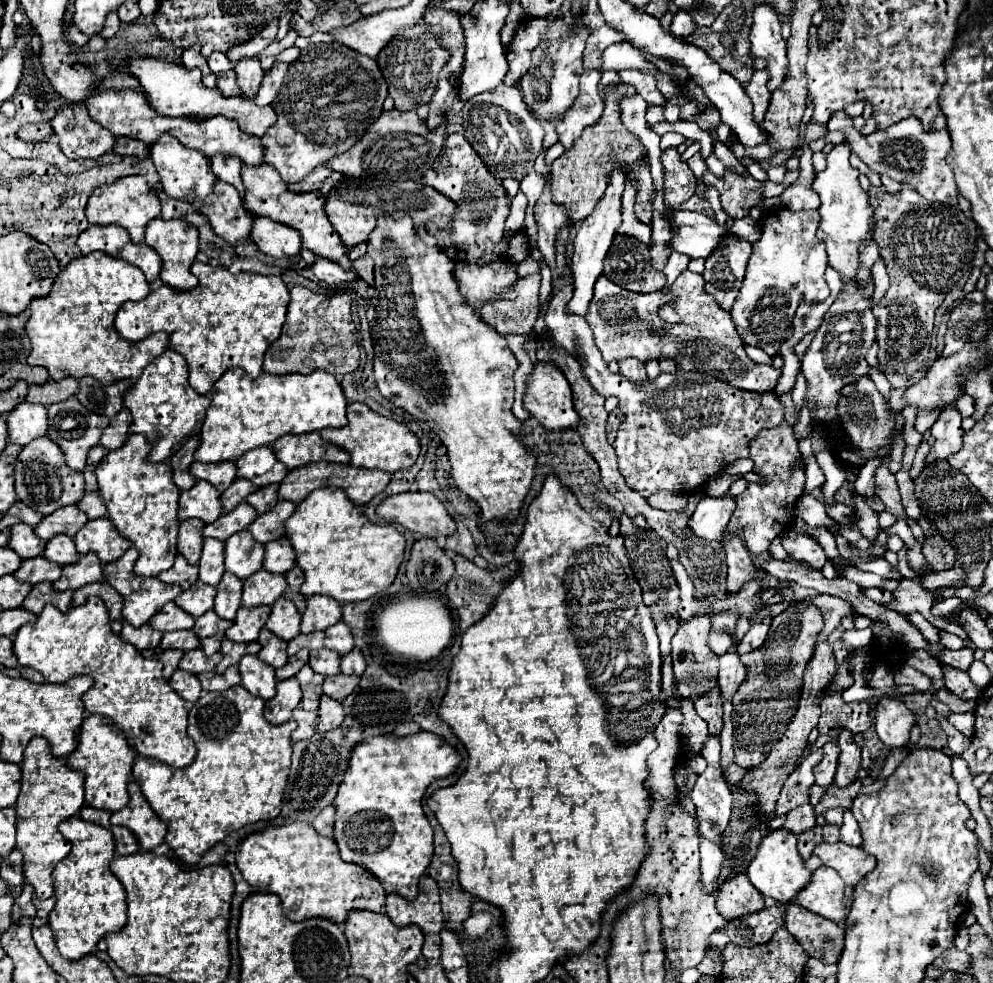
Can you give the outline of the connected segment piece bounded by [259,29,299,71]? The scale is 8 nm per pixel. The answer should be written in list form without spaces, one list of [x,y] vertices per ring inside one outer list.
[[[289,29],[289,33],[287,33],[287,37],[285,37],[285,39],[275,39],[273,43],[269,43],[269,45],[259,53],[259,59],[261,59],[263,69],[265,69],[265,71],[269,71],[269,69],[271,69],[271,65],[277,61],[277,55],[279,55],[283,49],[291,47],[291,45],[295,43],[295,39],[297,39],[297,37],[299,37],[299,33],[297,33],[295,29]]]

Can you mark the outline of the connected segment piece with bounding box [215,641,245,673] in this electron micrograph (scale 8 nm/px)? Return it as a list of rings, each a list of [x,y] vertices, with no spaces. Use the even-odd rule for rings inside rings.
[[[223,641],[223,647],[221,647],[221,653],[223,653],[223,659],[219,661],[219,665],[215,667],[217,673],[225,673],[227,667],[231,665],[237,665],[241,655],[245,653],[245,643],[233,643],[233,641]],[[235,645],[241,645],[241,647],[235,647]]]

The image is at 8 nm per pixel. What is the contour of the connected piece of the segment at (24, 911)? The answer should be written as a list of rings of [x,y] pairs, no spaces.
[[[23,885],[23,891],[21,895],[15,899],[13,903],[13,915],[15,915],[15,921],[19,921],[21,917],[35,917],[35,907],[31,903],[33,899],[33,891],[31,891],[31,885]]]

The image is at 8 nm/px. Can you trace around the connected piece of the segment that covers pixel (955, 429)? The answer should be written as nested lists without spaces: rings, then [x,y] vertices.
[[[945,407],[937,421],[931,427],[931,437],[933,445],[927,455],[927,463],[933,463],[937,459],[947,459],[951,453],[959,451],[963,441],[963,429],[961,429],[961,415],[957,413],[955,407]]]

